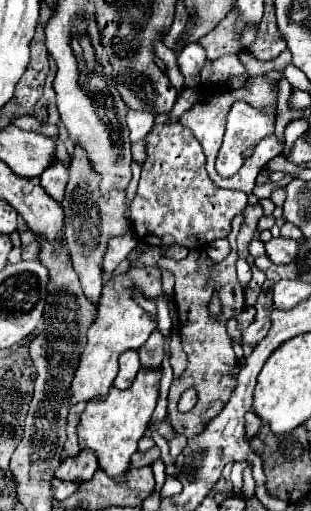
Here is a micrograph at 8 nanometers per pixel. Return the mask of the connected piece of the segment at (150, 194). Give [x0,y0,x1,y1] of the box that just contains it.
[131,123,247,249]

